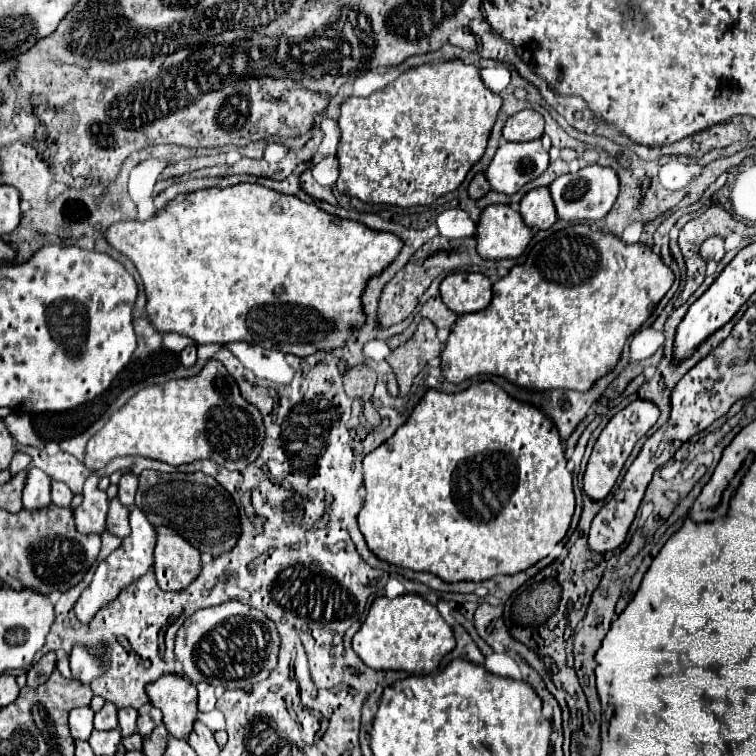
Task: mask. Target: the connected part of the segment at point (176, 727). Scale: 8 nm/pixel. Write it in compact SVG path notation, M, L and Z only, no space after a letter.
M166 673L146 685L150 703L164 715L164 727L174 737L188 737L196 721L196 687L176 673Z

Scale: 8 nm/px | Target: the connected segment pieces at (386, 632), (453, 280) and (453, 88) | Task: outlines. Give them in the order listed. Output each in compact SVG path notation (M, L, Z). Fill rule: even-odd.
M400 595L394 599L376 597L366 621L352 639L356 655L372 669L408 671L412 675L432 673L440 659L456 647L450 625L442 619L440 611L426 603L420 595Z
M450 273L440 283L440 297L458 315L482 311L492 299L492 283L482 273Z
M460 59L448 61L448 63L436 61L436 63L418 65L416 69L402 73L396 81L384 85L382 89L374 91L368 97L348 97L344 101L344 105L342 105L342 109L340 109L340 119L338 119L340 131L342 131L342 137L340 137L340 143L338 143L338 151L336 151L336 157L338 157L338 163L340 163L340 177L338 177L338 183L336 183L338 191L344 193L344 195L350 195L350 197L358 197L364 203L388 203L388 205L396 205L396 207L430 205L432 201L436 201L444 193L450 193L450 191L458 189L462 185L462 181L466 179L470 167L484 155L486 143L488 143L488 137L490 137L490 131L494 127L494 119L496 119L500 107L502 107L502 99L498 95L494 95L482 83L480 71L474 65L464 65Z

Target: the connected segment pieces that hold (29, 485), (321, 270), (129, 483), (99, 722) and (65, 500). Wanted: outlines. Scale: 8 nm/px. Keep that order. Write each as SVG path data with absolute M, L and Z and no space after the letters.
M30 467L22 499L24 499L24 509L38 509L50 505L50 477L40 469Z
M238 183L232 187L210 187L210 189L200 189L194 193L178 195L174 201L170 201L162 211L158 211L154 217L146 221L120 221L114 223L106 229L106 241L122 255L130 257L130 261L136 265L144 289L146 289L146 315L150 323L156 327L158 333L180 333L190 337L196 345L200 343L218 343L226 345L232 341L246 341L254 343L266 349L276 349L282 353L292 353L296 357L308 357L316 349L334 349L344 345L346 337L350 335L350 327L356 325L360 327L364 323L364 313L362 313L362 303L360 295L366 287L366 281L372 275L378 275L400 251L402 239L396 237L394 233L388 231L374 231L358 221L352 219L338 219L336 215L330 215L316 205L304 203L294 195L282 195L272 189L266 189L256 183Z
M124 473L118 483L118 499L124 507L134 505L134 495L138 489L138 477L134 473Z
M104 703L104 707L94 717L94 727L96 729L114 729L114 727L118 727L116 711L118 709L114 707L114 703Z
M52 481L52 501L56 505L62 505L62 507L70 507L74 499L74 493L60 481Z

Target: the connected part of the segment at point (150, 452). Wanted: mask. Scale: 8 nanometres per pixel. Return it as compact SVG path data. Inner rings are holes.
M210 359L194 377L150 385L130 397L128 403L90 437L84 465L98 471L114 457L142 455L174 467L196 459L214 459L226 469L242 469L258 457L262 441L262 415L254 405L242 399L236 381L228 375L224 365Z

